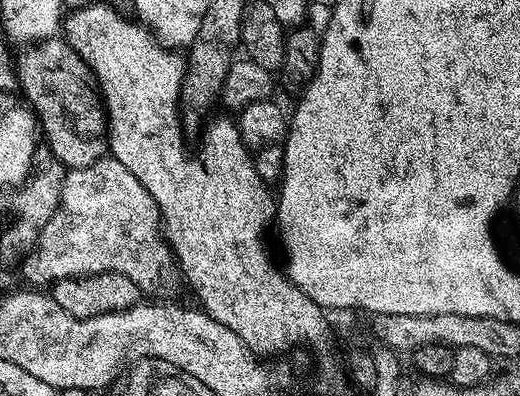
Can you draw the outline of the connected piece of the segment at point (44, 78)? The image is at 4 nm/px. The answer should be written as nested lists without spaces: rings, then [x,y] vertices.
[[[49,39],[46,41],[41,41],[39,43],[33,44],[31,47],[25,48],[24,54],[21,55],[20,59],[18,57],[18,85],[22,90],[22,96],[30,106],[33,113],[36,115],[36,120],[38,122],[39,128],[42,130],[42,137],[48,140],[48,145],[52,148],[52,153],[57,162],[61,166],[67,167],[68,169],[81,169],[82,167],[90,167],[95,161],[99,161],[101,157],[105,156],[106,153],[106,109],[102,104],[102,98],[98,92],[98,86],[92,76],[91,69],[80,56],[78,51],[74,51],[74,47],[70,47],[67,41],[63,39]]]

